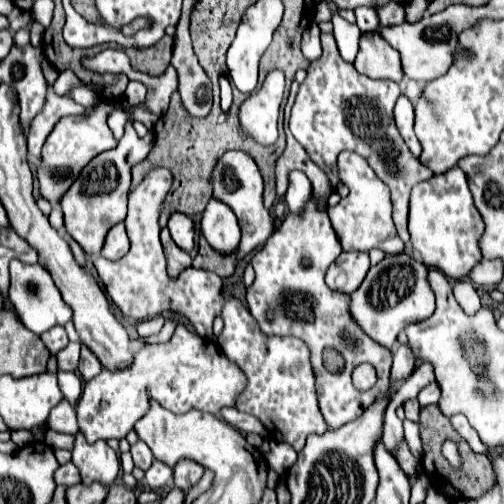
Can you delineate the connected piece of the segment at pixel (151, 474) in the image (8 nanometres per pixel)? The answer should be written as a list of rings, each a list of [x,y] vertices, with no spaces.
[[[154,459],[152,467],[146,471],[146,477],[144,477],[146,485],[148,485],[150,489],[154,489],[154,491],[158,491],[158,489],[162,489],[164,485],[168,485],[170,479],[172,479],[172,469],[170,469],[168,465],[164,465],[162,461],[156,461],[156,459]]]

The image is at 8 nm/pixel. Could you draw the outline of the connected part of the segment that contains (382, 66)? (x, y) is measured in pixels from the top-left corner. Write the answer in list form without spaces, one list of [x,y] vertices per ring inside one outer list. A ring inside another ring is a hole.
[[[378,29],[362,33],[360,37],[360,51],[354,61],[356,71],[372,77],[372,79],[390,79],[400,83],[404,77],[400,69],[400,57],[398,51],[394,51],[384,37],[378,33]]]

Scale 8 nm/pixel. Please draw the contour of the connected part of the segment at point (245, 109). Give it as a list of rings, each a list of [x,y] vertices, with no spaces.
[[[274,69],[266,75],[258,93],[252,93],[238,111],[238,119],[246,135],[260,145],[272,145],[278,137],[276,121],[284,93],[284,73]]]

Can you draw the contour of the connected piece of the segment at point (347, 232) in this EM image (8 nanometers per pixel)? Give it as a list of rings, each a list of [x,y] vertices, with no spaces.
[[[350,151],[340,153],[338,163],[342,169],[342,183],[348,185],[350,195],[344,197],[336,206],[330,206],[328,216],[342,249],[344,251],[350,251],[350,249],[370,251],[376,247],[388,255],[396,255],[404,251],[404,243],[398,239],[398,233],[394,227],[388,187],[376,177],[368,161],[356,153],[350,153]]]

